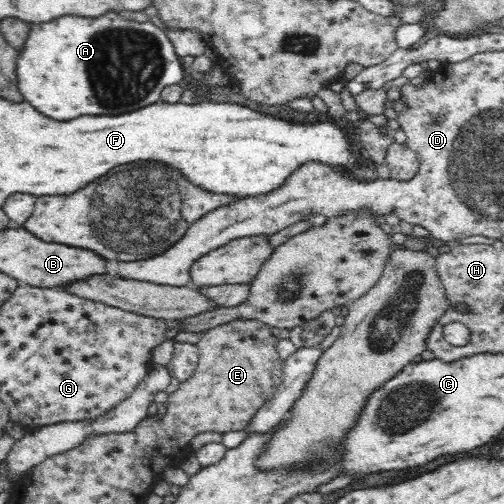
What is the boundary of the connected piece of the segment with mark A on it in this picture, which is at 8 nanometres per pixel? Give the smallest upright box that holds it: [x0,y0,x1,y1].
[16,13,187,120]

